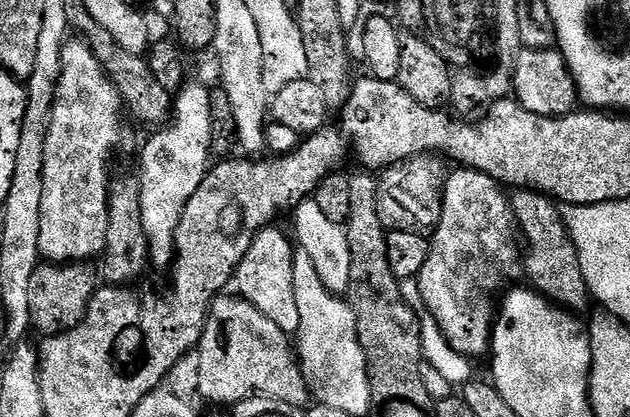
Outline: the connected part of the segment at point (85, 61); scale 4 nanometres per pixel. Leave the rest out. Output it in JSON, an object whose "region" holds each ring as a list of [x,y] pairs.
{"region":[[[82,38],[68,39],[61,50],[61,68],[59,70],[59,81],[55,87],[55,101],[51,107],[51,120],[48,122],[47,133],[45,134],[45,162],[43,163],[43,189],[41,190],[41,238],[39,239],[39,255],[44,261],[53,264],[73,264],[76,262],[91,262],[91,259],[102,257],[107,250],[107,235],[109,234],[109,198],[107,197],[107,189],[109,187],[109,175],[107,176],[107,163],[111,160],[111,155],[115,152],[115,147],[123,140],[123,116],[125,120],[125,109],[123,107],[123,99],[119,96],[119,92],[116,90],[113,82],[103,72],[103,67],[97,62],[97,58],[93,54],[93,50],[87,45]]]}

